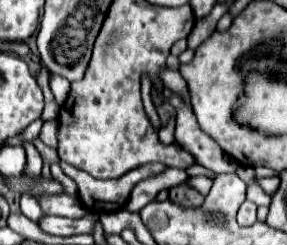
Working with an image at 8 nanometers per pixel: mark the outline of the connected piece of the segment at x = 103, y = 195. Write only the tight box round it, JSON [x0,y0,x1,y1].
[60,161,166,213]

